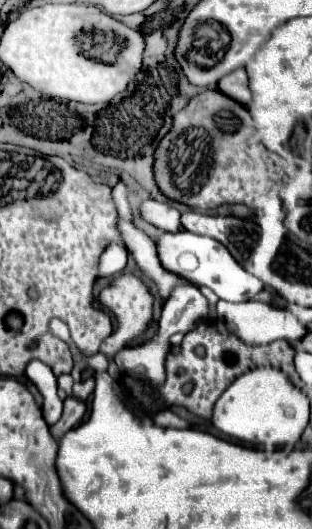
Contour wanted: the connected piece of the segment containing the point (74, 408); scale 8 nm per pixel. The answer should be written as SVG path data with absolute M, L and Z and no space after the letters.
M67 397L65 399L65 411L63 411L63 417L51 425L51 435L55 437L55 441L59 441L63 437L63 433L67 433L71 427L75 427L83 415L87 413L87 405L75 397Z

